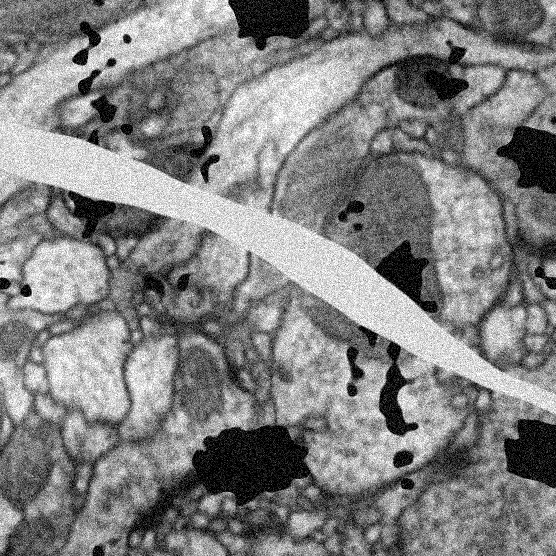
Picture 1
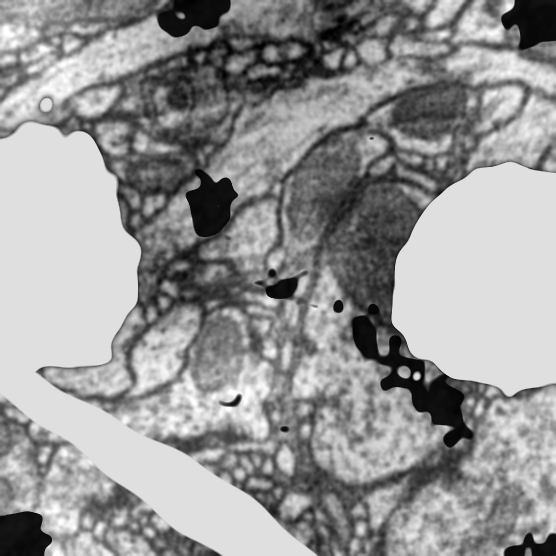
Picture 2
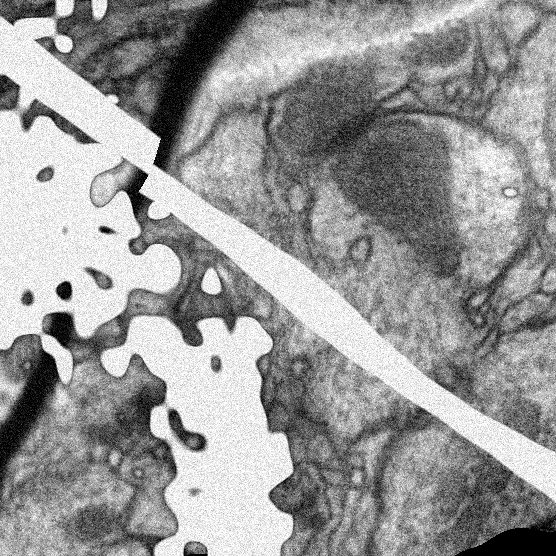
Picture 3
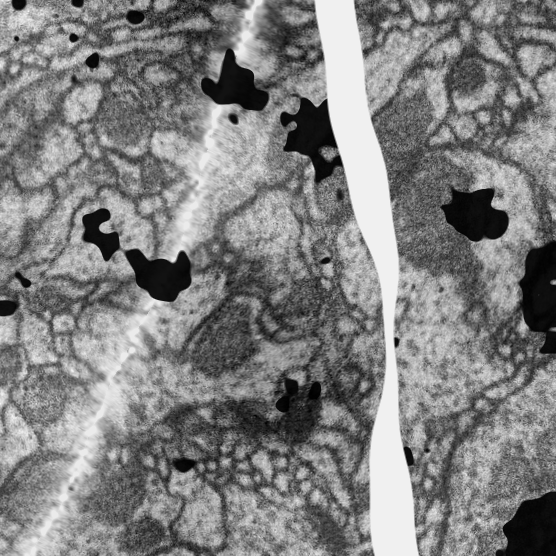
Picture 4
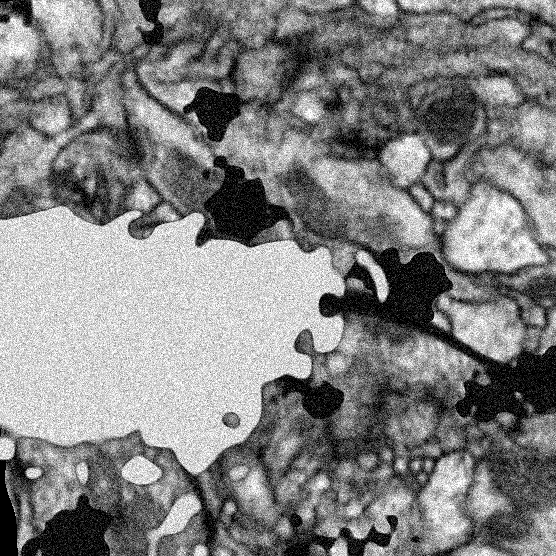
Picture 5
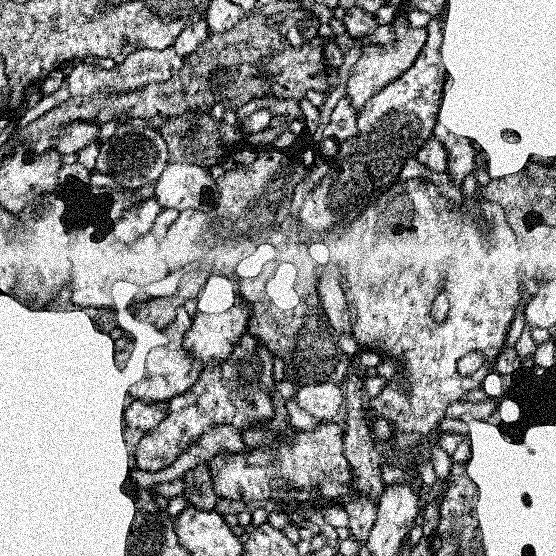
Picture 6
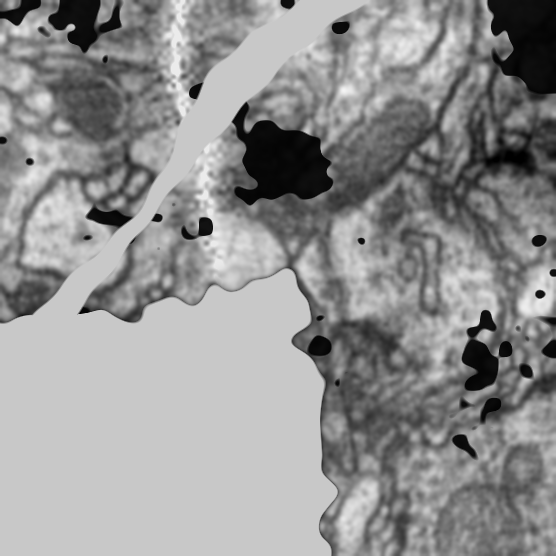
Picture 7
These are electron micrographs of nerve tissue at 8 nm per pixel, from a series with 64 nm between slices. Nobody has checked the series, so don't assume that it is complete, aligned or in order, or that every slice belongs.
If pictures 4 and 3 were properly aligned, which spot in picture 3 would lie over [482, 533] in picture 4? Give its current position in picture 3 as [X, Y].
[417, 535]

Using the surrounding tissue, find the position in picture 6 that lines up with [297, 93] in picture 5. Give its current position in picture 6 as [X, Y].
[271, 98]

